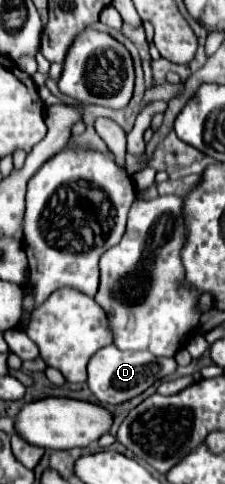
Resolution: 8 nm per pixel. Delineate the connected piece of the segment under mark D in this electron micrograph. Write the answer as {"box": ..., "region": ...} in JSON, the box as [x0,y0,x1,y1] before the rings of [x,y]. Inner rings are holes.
{"box":[87,345,177,405],"region":[[[109,345],[109,347],[99,349],[89,359],[87,383],[89,383],[89,389],[95,393],[95,397],[101,403],[119,405],[123,401],[137,397],[153,383],[169,377],[171,373],[175,373],[175,369],[177,369],[177,363],[173,357],[155,357],[153,353],[147,353],[147,351],[121,351],[115,345]]]}

